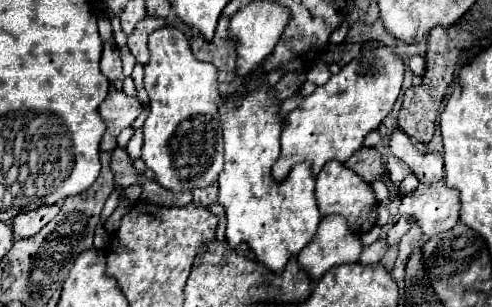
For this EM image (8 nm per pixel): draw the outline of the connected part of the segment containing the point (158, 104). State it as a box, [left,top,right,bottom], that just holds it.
[143,28,225,194]

